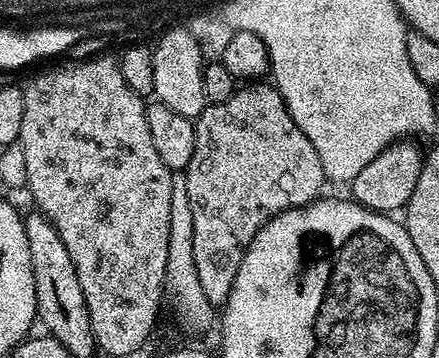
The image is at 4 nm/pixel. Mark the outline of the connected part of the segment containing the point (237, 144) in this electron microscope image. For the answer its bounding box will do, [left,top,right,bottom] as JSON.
[184,82,327,306]

